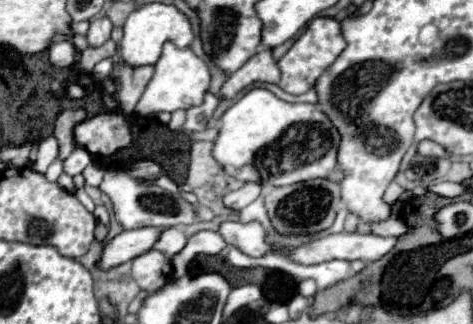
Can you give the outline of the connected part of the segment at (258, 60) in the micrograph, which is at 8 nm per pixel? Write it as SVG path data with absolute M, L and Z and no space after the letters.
M261 50L251 56L237 72L229 74L227 82L221 88L223 98L235 98L241 90L245 90L253 82L279 82L279 68L271 56L271 50Z

